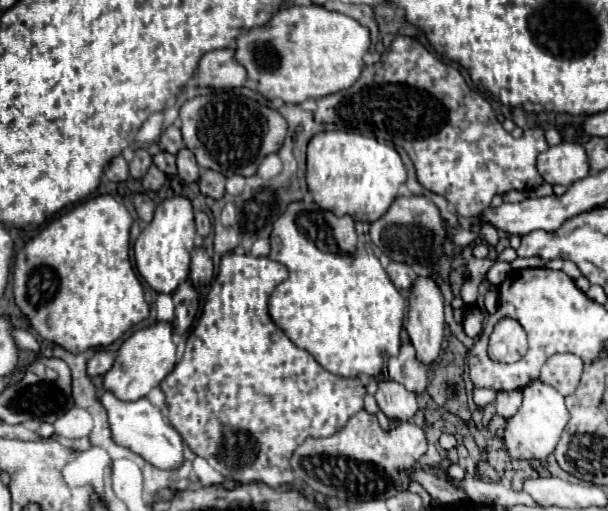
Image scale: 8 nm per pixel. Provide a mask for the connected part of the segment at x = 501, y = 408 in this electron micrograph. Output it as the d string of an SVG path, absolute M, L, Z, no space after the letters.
M514 390L514 392L498 392L498 398L496 398L496 412L508 420L512 418L518 408L522 404L522 392L520 390Z

